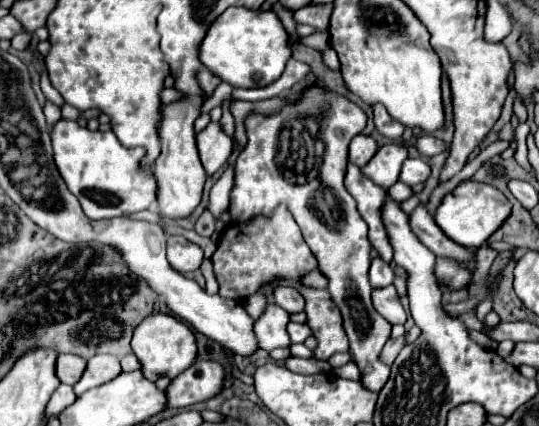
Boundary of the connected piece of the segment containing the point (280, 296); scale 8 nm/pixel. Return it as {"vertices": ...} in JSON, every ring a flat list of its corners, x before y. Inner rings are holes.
{"vertices":[[276,287,274,289,274,303,280,305,288,313,298,313,304,309,304,297,294,287]]}

